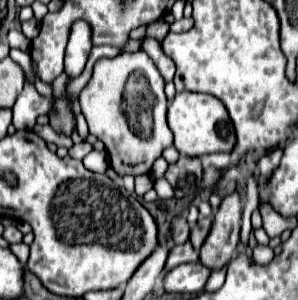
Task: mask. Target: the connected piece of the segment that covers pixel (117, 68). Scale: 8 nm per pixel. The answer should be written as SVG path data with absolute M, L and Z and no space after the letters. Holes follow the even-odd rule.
M136 51L136 53L120 53L112 59L100 59L94 65L94 73L92 79L88 81L88 85L82 89L80 93L80 107L82 113L88 121L88 129L92 135L96 135L108 151L110 157L110 167L122 177L122 175L140 175L140 173L148 173L152 163L162 155L162 151L166 147L172 145L172 131L166 123L166 97L164 97L164 79L158 73L154 61L144 53L144 51ZM134 71L140 71L148 83L150 89L156 97L154 101L154 125L152 125L152 135L142 139L138 133L134 133L128 125L126 115L122 113L122 93L124 93L124 83L128 79L128 75L132 75Z

